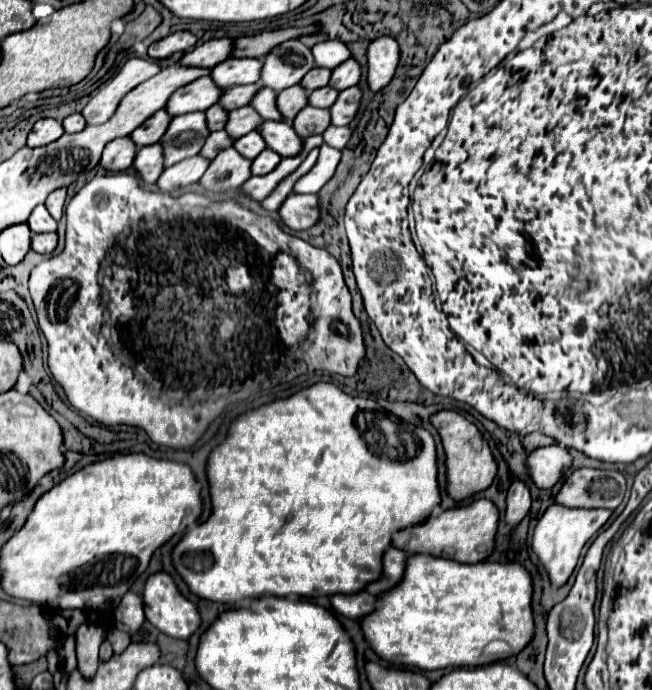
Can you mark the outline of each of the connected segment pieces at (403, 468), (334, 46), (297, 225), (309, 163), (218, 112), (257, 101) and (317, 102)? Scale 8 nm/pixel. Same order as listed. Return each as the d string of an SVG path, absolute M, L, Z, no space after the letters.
M316 382L308 388L298 390L288 398L276 398L260 408L248 410L236 416L230 426L226 438L212 448L206 460L206 478L210 486L210 516L194 526L188 526L180 542L172 548L170 560L180 578L186 582L192 594L198 598L206 598L212 602L236 602L244 598L258 598L258 596L328 596L328 594L354 594L360 592L368 582L378 580L382 572L382 552L390 544L390 536L396 530L408 528L416 522L422 522L430 516L432 508L440 504L440 490L436 482L436 446L434 438L428 430L416 428L394 414L386 412L370 398L354 398L344 394L338 386L330 382Z
M324 40L324 42L318 42L316 46L312 46L312 56L314 56L316 66L332 70L340 62L344 62L344 58L350 58L350 52L348 52L346 44L340 40Z
M290 194L280 210L278 218L286 228L306 230L318 220L318 198L312 194Z
M314 148L307 154L306 158L303 160L301 165L298 167L298 174L296 174L298 178L296 178L296 182L302 176L304 176L304 174L308 173L310 168L312 168L312 166L314 166L314 164L316 163L318 159L318 154L319 154L319 148Z
M210 106L208 110L204 110L204 114L206 114L206 126L208 126L208 130L222 130L224 128L226 110L222 106Z
M263 87L248 106L252 106L265 120L282 121L282 115L276 108L277 93L269 87Z
M324 86L324 88L318 88L318 90L312 90L308 94L308 104L310 106L316 106L316 108L328 108L334 104L338 96L338 90L330 88L330 86Z

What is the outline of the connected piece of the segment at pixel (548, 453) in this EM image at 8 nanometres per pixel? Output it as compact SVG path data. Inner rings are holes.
M552 444L534 448L524 460L526 478L538 488L552 488L564 476L564 470L570 466L570 462L570 454L562 446Z

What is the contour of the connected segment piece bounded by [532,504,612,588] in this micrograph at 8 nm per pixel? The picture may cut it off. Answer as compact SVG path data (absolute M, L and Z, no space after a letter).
M550 506L542 518L538 520L532 536L532 550L542 562L542 566L548 572L552 588L560 588L568 582L570 574L574 572L580 552L584 544L606 524L610 518L610 510L576 510L576 508L564 508L564 506Z

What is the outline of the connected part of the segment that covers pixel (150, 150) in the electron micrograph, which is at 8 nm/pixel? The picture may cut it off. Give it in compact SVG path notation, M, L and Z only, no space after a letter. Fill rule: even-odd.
M152 144L152 146L142 146L132 162L132 168L136 170L138 178L144 184L152 184L156 182L160 170L164 170L164 164L160 162L160 146Z

